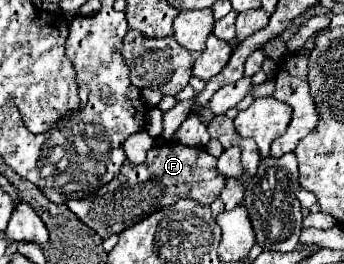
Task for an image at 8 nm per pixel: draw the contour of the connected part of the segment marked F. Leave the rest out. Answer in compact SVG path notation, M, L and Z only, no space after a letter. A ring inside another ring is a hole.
M173 140L159 142L149 150L143 164L123 162L119 174L101 186L97 192L81 200L67 200L67 208L101 238L119 234L125 228L141 222L149 214L165 208L179 198L193 198L201 204L211 204L225 186L225 176L217 170L217 158L207 154L205 148L181 146Z

